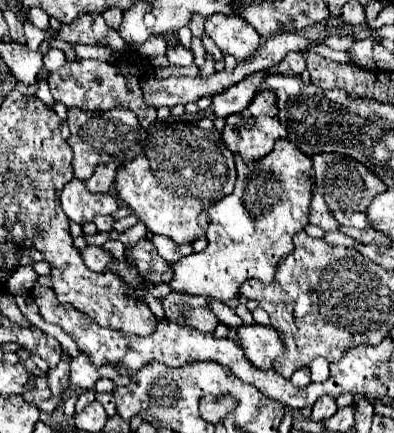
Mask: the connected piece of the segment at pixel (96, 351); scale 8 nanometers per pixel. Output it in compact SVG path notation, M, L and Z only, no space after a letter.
M36 284L30 290L30 298L38 304L40 308L40 316L50 322L50 324L58 324L80 348L82 354L86 354L94 366L104 366L104 364L114 364L116 372L120 376L126 374L134 374L138 372L142 366L150 364L150 362L162 362L170 368L178 368L184 364L190 364L194 360L216 360L224 366L228 366L240 380L254 384L264 396L282 402L284 406L290 408L304 408L304 406L314 406L314 402L320 398L318 394L318 384L310 384L306 390L296 388L290 380L282 378L280 374L276 374L272 368L268 372L254 368L248 358L244 356L244 352L228 338L212 338L210 334L204 332L196 332L194 328L184 328L180 324L174 324L170 320L156 320L156 330L148 336L130 336L126 332L114 330L114 328L102 328L100 324L92 322L90 316L84 316L82 312L78 312L76 308L72 308L70 304L60 304L52 292L52 288L44 288L40 284Z

